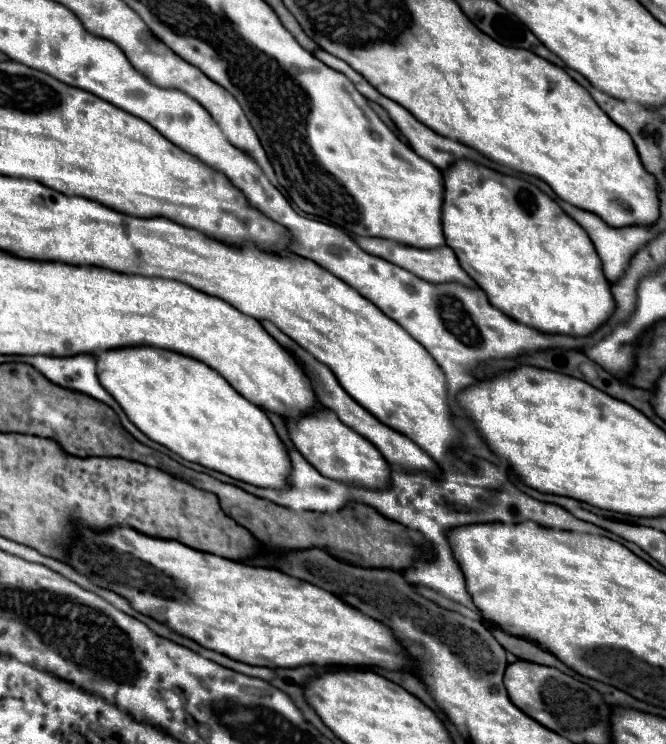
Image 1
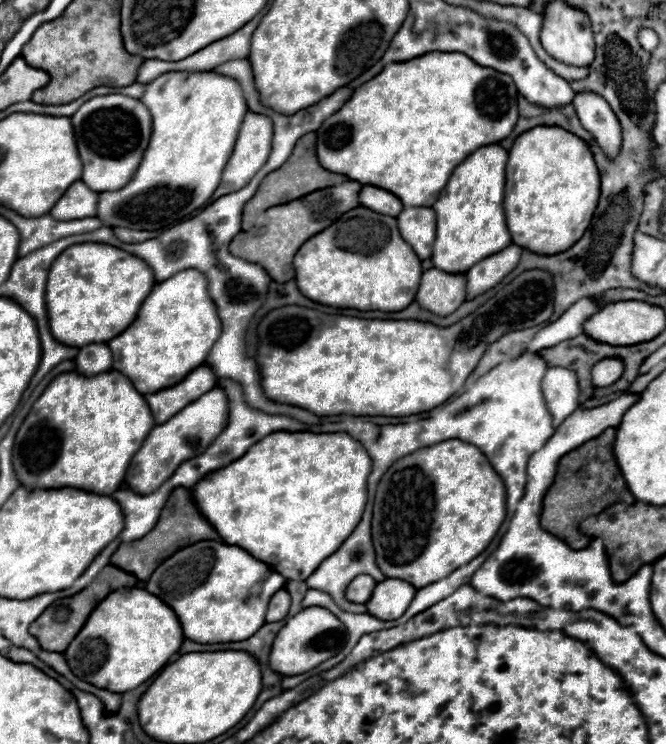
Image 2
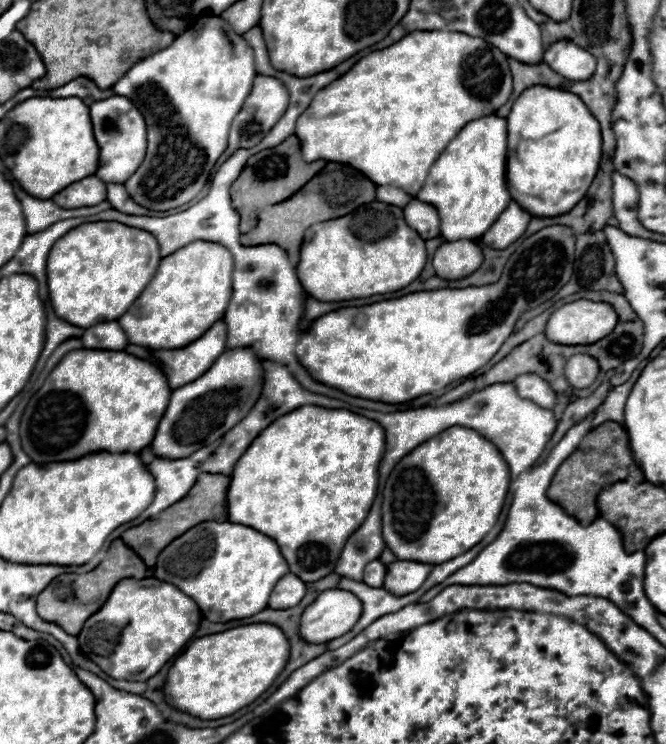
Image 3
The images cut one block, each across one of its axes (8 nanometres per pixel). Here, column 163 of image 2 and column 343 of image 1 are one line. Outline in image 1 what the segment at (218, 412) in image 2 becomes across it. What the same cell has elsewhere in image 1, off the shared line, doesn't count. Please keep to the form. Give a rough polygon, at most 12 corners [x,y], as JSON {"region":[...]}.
{"region":[[332,410],[286,422],[300,454],[356,488],[388,488],[388,462]]}

